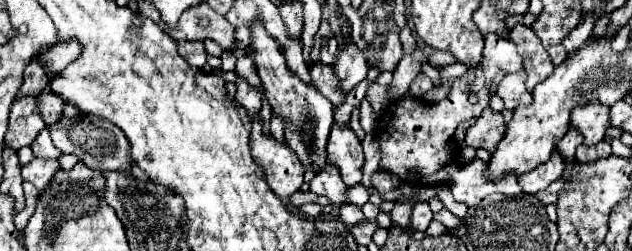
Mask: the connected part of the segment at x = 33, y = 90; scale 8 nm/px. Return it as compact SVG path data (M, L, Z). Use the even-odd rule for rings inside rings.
M35 60L33 64L29 62L27 68L25 68L25 74L23 74L23 86L19 88L17 98L37 96L45 88L47 82L49 82L49 78L45 76L45 70L41 68L41 60Z

